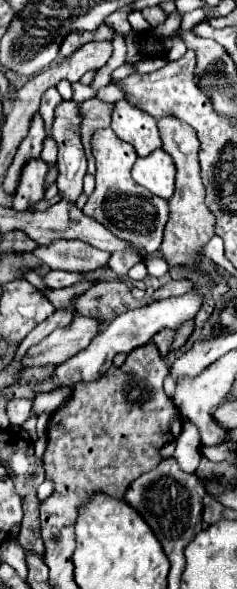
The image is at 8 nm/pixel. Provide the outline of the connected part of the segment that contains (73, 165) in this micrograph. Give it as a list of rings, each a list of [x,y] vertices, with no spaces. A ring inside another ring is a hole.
[[[60,102],[56,106],[50,136],[58,142],[58,194],[62,200],[76,202],[82,194],[82,178],[86,174],[86,156],[78,132],[78,104]]]

